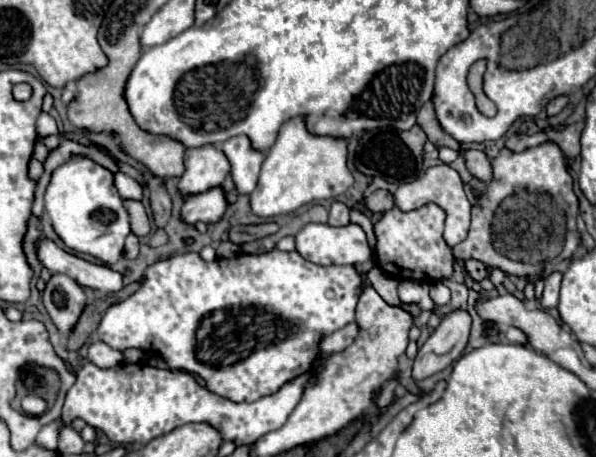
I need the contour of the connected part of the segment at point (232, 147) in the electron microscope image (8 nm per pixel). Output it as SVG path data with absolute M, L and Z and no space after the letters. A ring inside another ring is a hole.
M245 135L231 137L219 147L231 163L231 177L239 195L251 193L255 187L255 179L259 177L259 167L263 163L261 151L251 151L251 143L247 143Z

